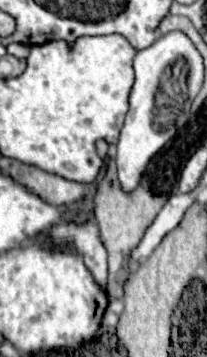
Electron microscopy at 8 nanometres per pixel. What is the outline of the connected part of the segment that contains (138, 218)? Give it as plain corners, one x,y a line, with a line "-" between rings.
114,161
108,163
108,171
98,183
98,191
94,197
94,215
100,227
100,239
108,251
108,295
114,299
122,297
122,287
130,275
130,255
134,247
142,241
146,229
156,219
158,211
162,209
166,197
150,195
150,187
142,185
136,193
124,193
120,185
116,185
116,165

